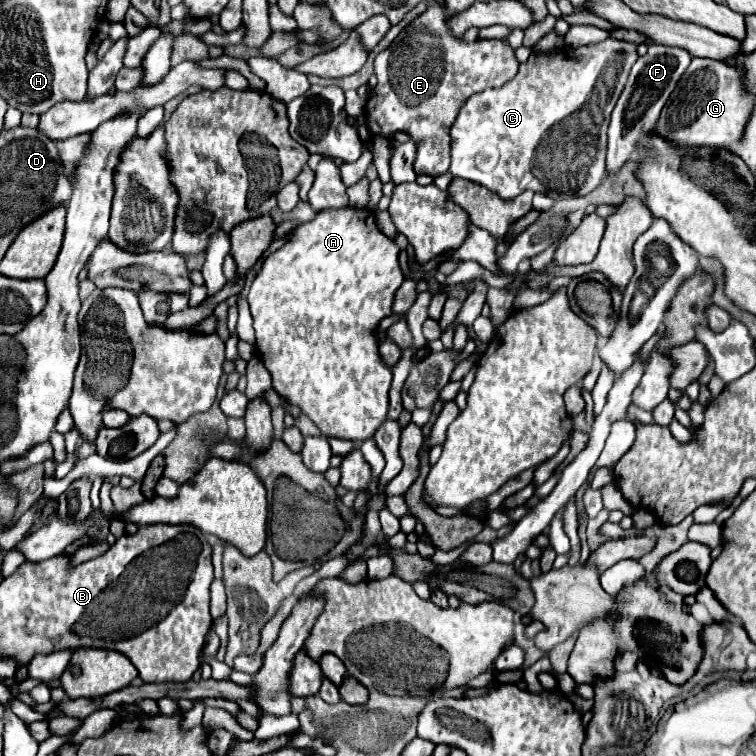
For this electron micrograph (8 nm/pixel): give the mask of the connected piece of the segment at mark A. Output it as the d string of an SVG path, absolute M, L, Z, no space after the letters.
M352 206L320 210L320 212L316 212L316 216L310 222L300 224L294 230L290 230L286 238L288 238L288 242L264 260L264 264L262 264L262 268L260 268L258 276L254 278L252 288L248 292L248 304L250 304L250 312L252 312L252 318L254 318L254 330L256 330L256 350L262 358L264 366L272 374L272 388L284 400L288 400L292 406L298 406L322 430L322 434L328 436L328 438L334 436L334 438L352 440L352 442L364 442L368 438L374 438L376 430L388 418L386 416L388 414L388 390L390 390L390 382L392 382L390 368L380 360L374 330L376 330L378 322L384 316L392 314L390 306L392 306L394 292L398 290L398 286L404 280L402 268L398 264L400 248L386 234L380 232L380 228L376 226L376 218L374 218L372 210L358 210L358 208L352 208Z

